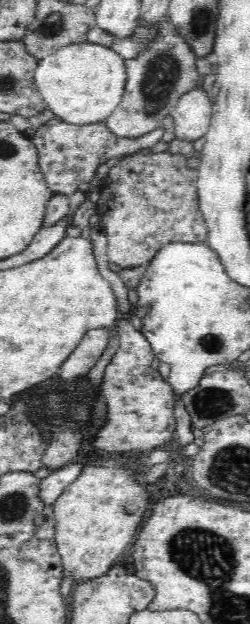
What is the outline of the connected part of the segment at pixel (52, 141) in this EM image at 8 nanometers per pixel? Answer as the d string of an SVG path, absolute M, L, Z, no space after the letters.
M59 118L51 119L40 125L34 132L29 132L30 140L35 144L38 151L38 166L43 174L47 189L52 195L64 195L71 197L79 190L79 185L89 183L96 173L97 167L121 157L135 153L139 149L152 148L161 141L165 128L158 127L141 137L127 139L113 135L103 123L71 125Z

